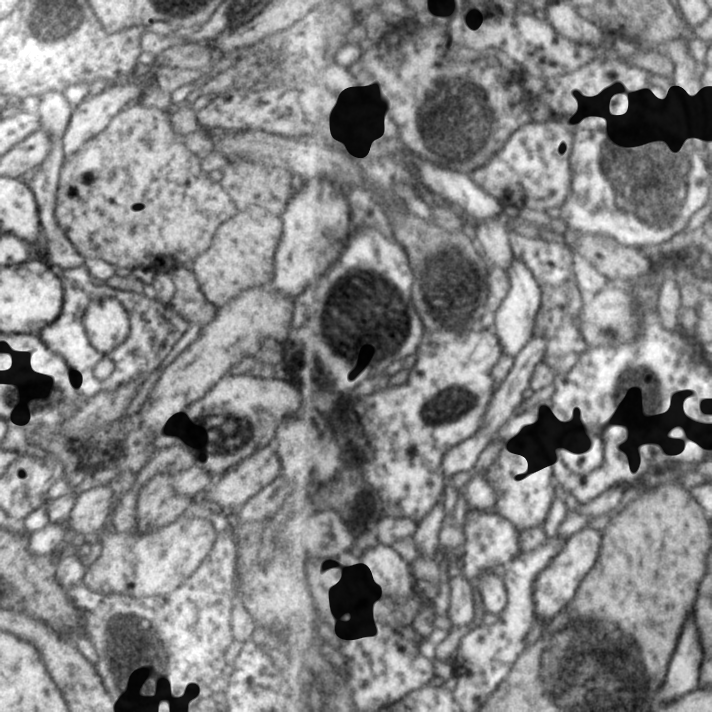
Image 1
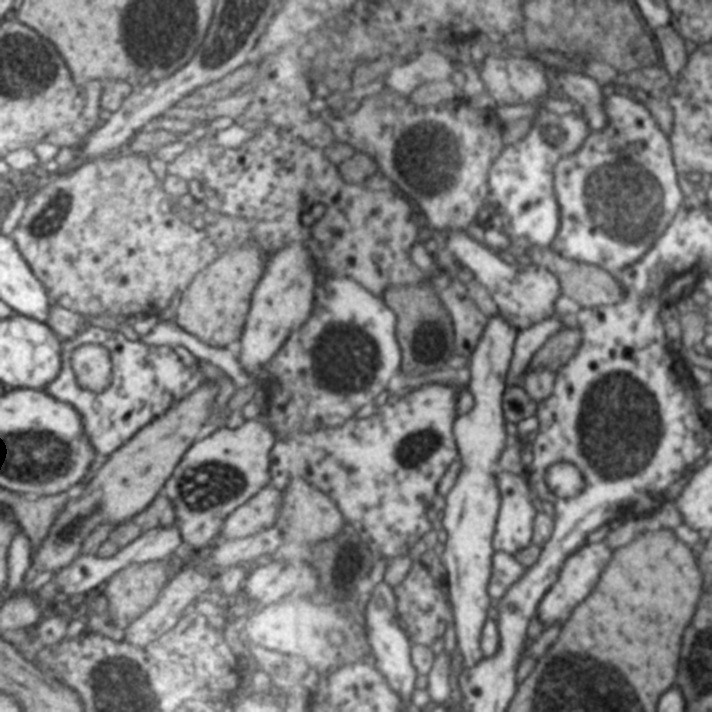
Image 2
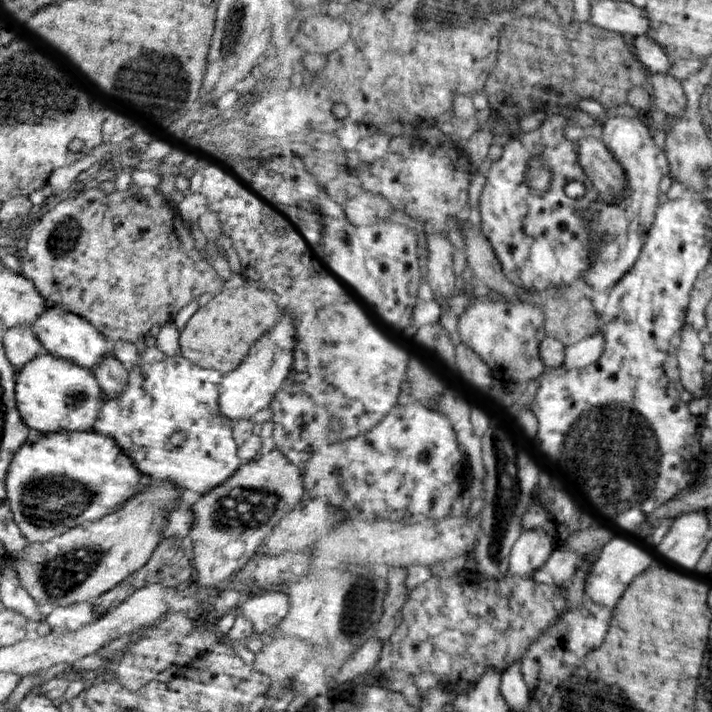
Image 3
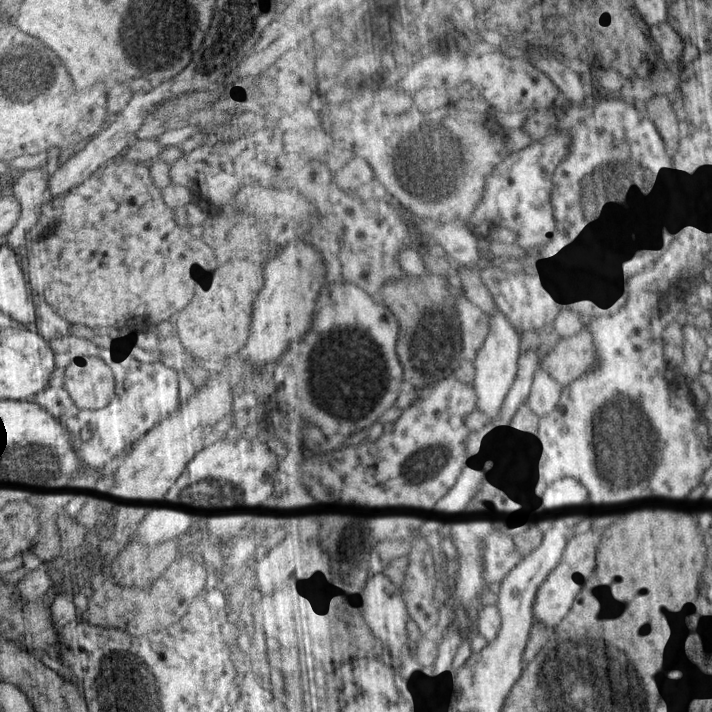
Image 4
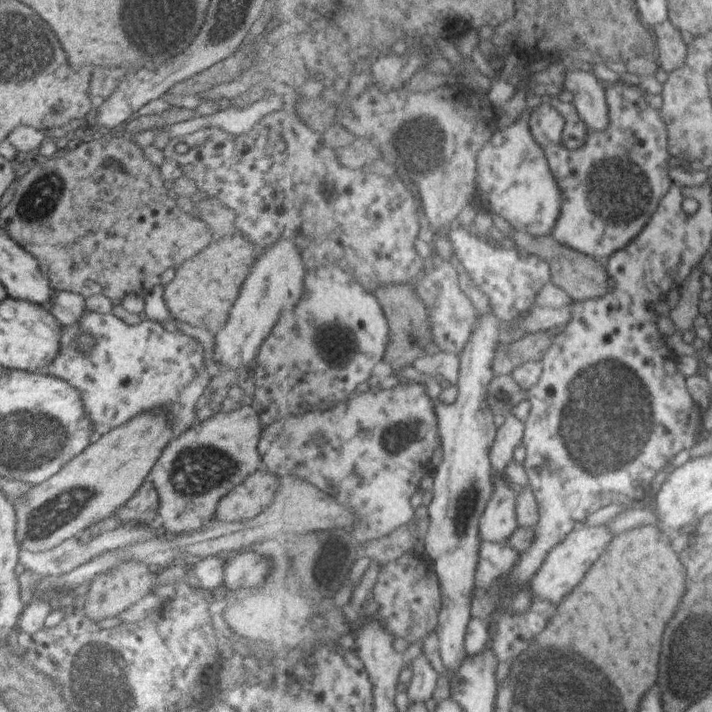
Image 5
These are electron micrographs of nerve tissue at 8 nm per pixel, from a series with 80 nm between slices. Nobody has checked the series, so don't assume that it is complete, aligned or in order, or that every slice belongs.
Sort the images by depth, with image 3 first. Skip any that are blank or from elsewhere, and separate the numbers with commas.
3, 5, 2, 4, 1

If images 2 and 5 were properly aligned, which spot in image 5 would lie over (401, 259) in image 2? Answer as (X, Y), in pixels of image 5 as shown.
(393, 246)

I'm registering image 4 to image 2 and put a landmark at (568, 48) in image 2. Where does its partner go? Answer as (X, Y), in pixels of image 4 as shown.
(568, 53)

